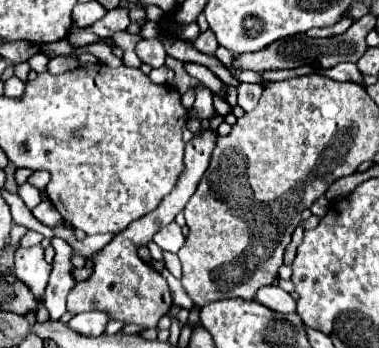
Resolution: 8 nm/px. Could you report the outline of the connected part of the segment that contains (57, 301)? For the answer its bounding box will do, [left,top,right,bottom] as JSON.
[43,237,75,321]

